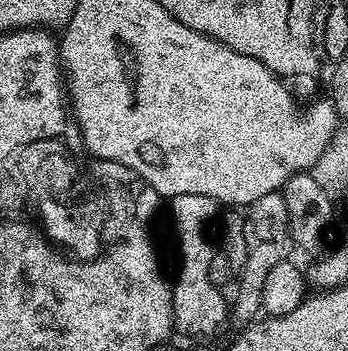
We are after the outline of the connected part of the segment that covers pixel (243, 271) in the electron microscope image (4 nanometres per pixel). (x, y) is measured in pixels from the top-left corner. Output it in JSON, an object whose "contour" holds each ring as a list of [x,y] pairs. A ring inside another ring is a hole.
{"contour":[[[272,191],[259,197],[259,201],[249,204],[244,208],[241,228],[243,237],[247,241],[247,261],[243,261],[235,279],[237,296],[234,299],[232,296],[231,299],[231,319],[232,322],[241,323],[240,325],[248,325],[262,314],[261,294],[267,272],[275,265],[284,263],[290,258],[291,240],[284,194],[281,191]]]}

